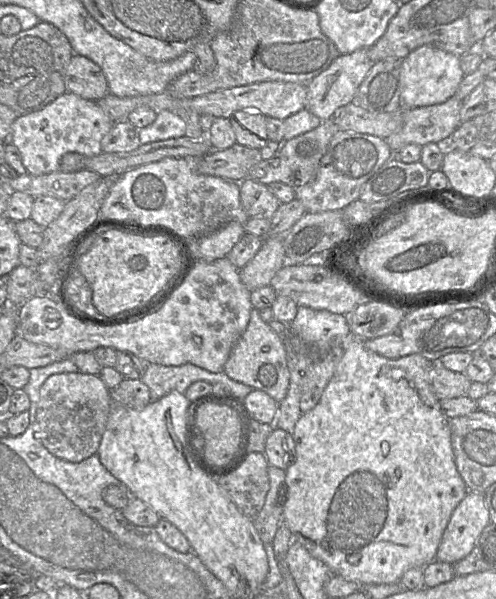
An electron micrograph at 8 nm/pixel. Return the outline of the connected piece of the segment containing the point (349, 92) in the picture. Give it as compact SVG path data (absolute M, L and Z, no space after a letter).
M364 48L350 54L340 54L326 70L312 79L306 85L305 109L324 121L332 118L338 108L352 103L358 87L374 64L369 59L367 50L368 48Z

